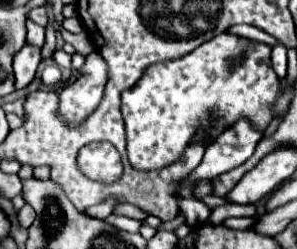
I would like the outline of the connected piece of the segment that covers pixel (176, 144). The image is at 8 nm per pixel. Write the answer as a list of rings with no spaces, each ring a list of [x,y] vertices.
[[[221,33],[183,59],[147,67],[141,79],[121,95],[129,161],[141,171],[167,167],[181,157],[199,127],[209,131],[211,143],[241,117],[249,117],[255,129],[263,131],[273,117],[271,107],[277,95],[279,77],[271,67],[271,45]]]

